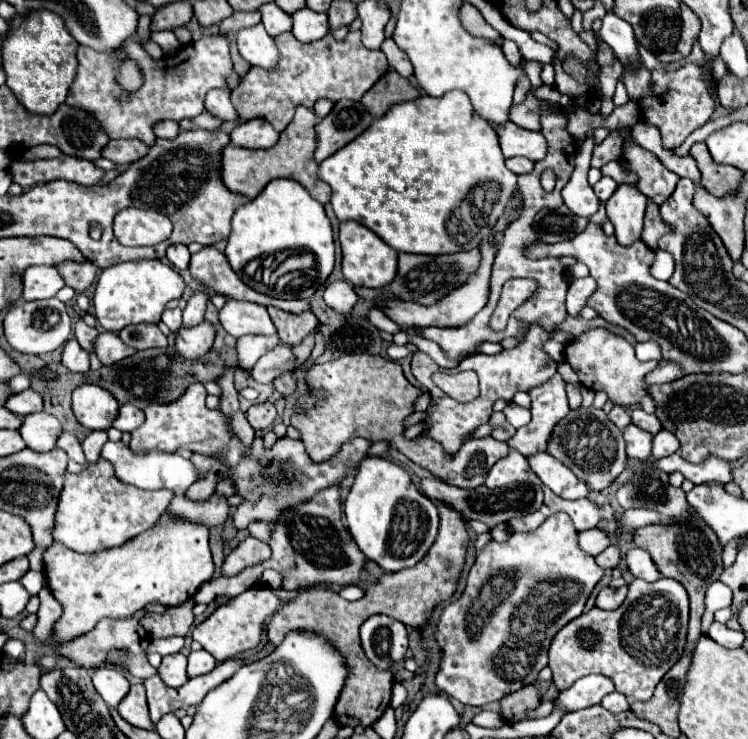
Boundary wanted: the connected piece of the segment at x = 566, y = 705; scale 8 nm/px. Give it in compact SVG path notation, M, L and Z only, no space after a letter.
M587 675L587 677L581 677L579 681L575 681L575 685L571 685L569 689L559 691L559 695L553 699L553 707L565 709L567 713L579 711L589 705L601 703L601 699L611 691L615 691L615 687L607 677Z

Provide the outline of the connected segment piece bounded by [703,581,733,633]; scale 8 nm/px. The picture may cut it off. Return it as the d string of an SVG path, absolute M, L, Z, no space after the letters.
M721 581L711 583L711 587L707 588L707 599L705 599L705 615L703 615L703 633L707 633L709 625L713 623L713 613L721 607L727 607L732 603L732 591Z

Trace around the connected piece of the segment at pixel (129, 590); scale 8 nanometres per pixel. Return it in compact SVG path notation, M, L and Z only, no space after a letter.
M161 517L153 529L137 535L121 547L105 549L91 555L81 555L67 549L61 543L53 543L45 551L45 573L49 579L49 589L53 597L61 603L63 615L53 625L53 635L49 639L49 649L57 651L57 645L65 645L75 637L91 631L101 619L129 619L135 611L143 609L147 603L161 603L165 607L177 607L189 601L201 583L213 577L213 559L209 551L209 529L199 523L177 521Z

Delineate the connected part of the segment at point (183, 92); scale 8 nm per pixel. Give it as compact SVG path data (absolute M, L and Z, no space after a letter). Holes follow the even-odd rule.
M217 33L201 37L189 49L189 59L177 65L165 65L165 61L153 59L141 43L127 39L119 49L111 53L99 53L91 47L79 47L77 59L77 79L71 85L67 95L67 105L75 109L83 109L95 117L99 127L107 133L109 139L139 139L147 147L155 145L157 135L153 133L153 125L163 119L185 119L197 117L205 111L205 95L211 89L227 89L227 77L233 73L233 61L229 51L231 39ZM123 61L135 61L143 75L143 85L137 91L125 91L117 83L119 69ZM121 97L127 97L121 101Z

